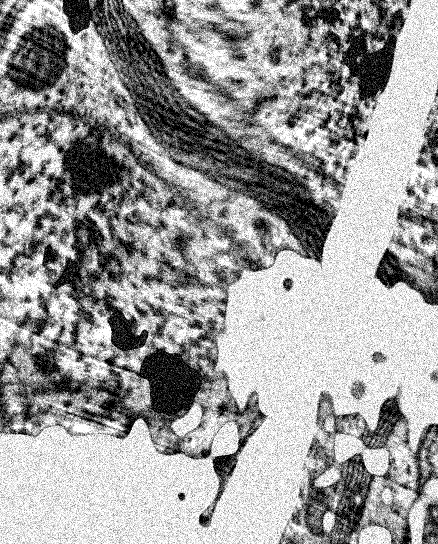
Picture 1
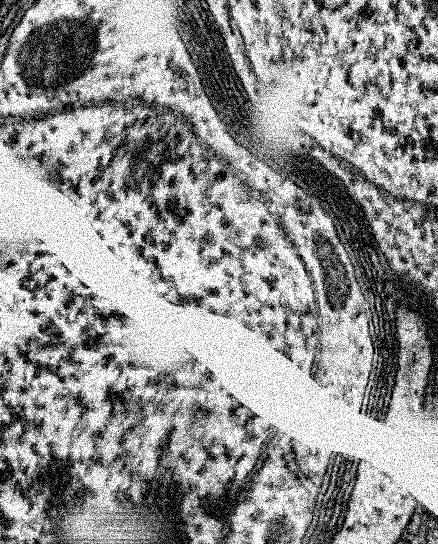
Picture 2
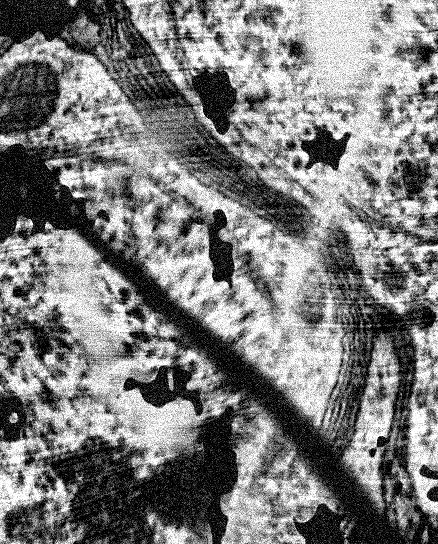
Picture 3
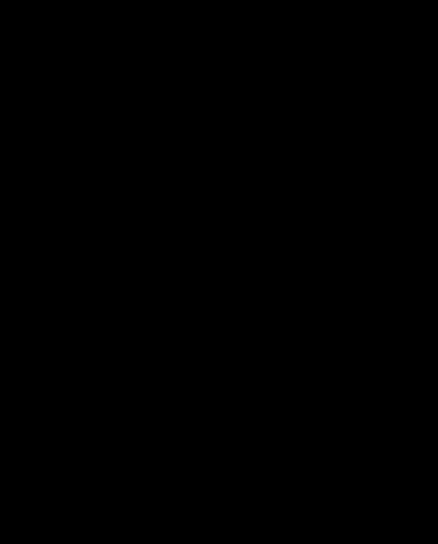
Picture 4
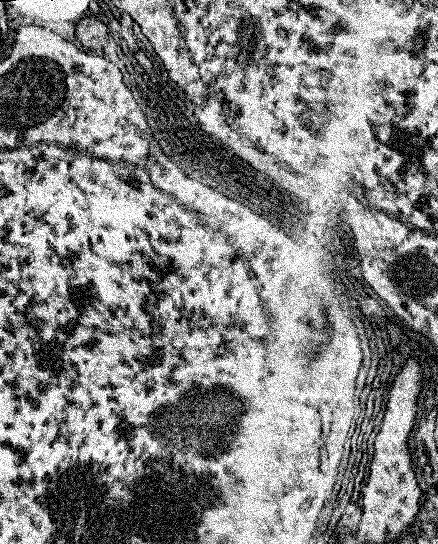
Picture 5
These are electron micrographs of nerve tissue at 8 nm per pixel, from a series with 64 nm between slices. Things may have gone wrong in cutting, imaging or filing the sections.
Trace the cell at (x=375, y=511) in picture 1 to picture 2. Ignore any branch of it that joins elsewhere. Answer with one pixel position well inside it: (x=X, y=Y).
(x=381, y=506)

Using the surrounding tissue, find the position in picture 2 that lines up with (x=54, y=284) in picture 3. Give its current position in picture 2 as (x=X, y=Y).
(x=40, y=311)

